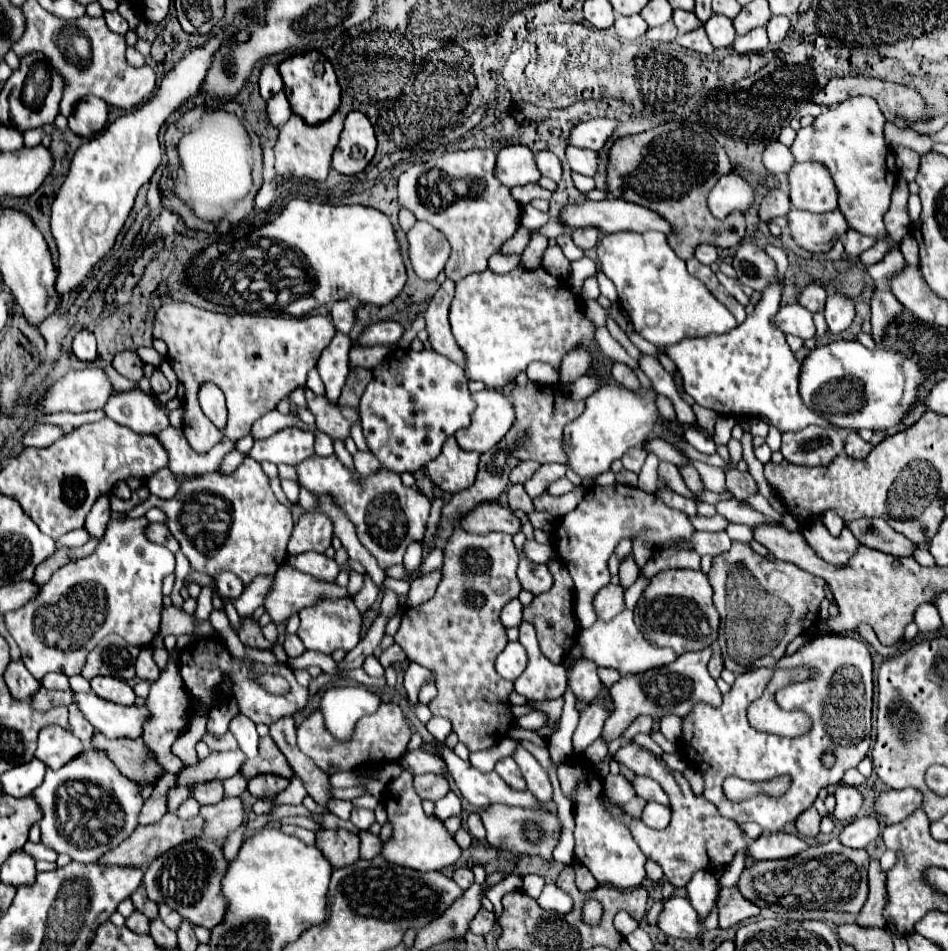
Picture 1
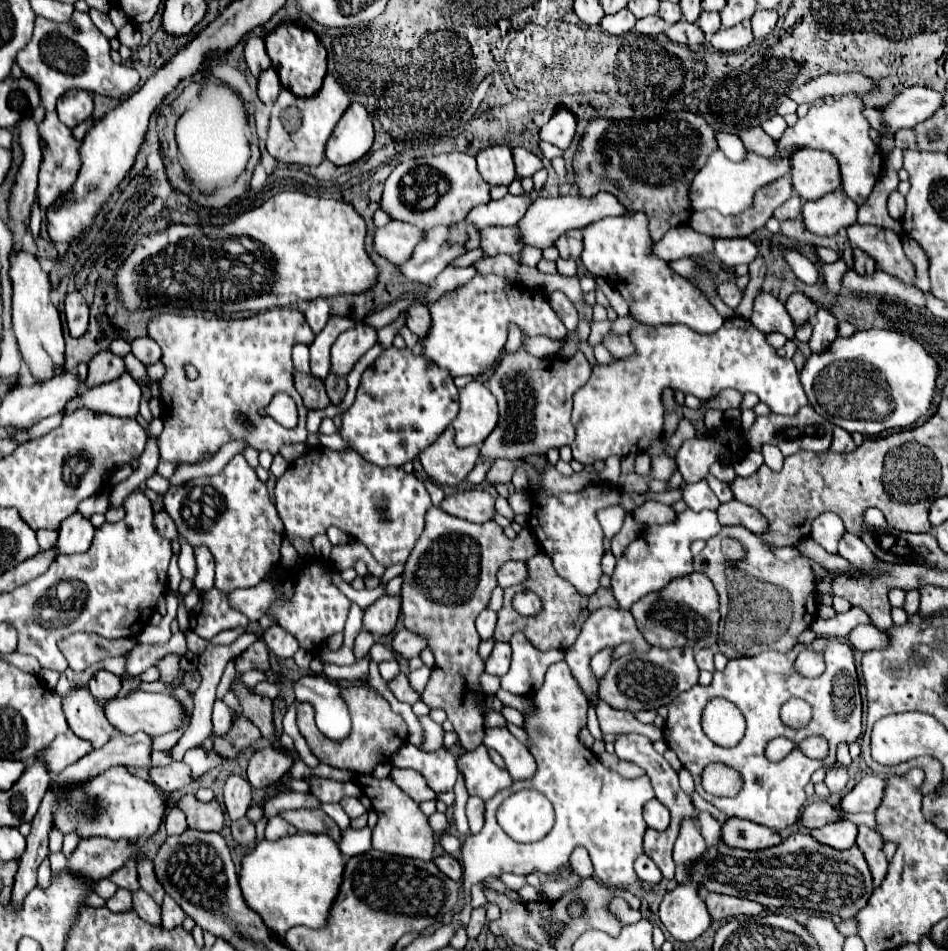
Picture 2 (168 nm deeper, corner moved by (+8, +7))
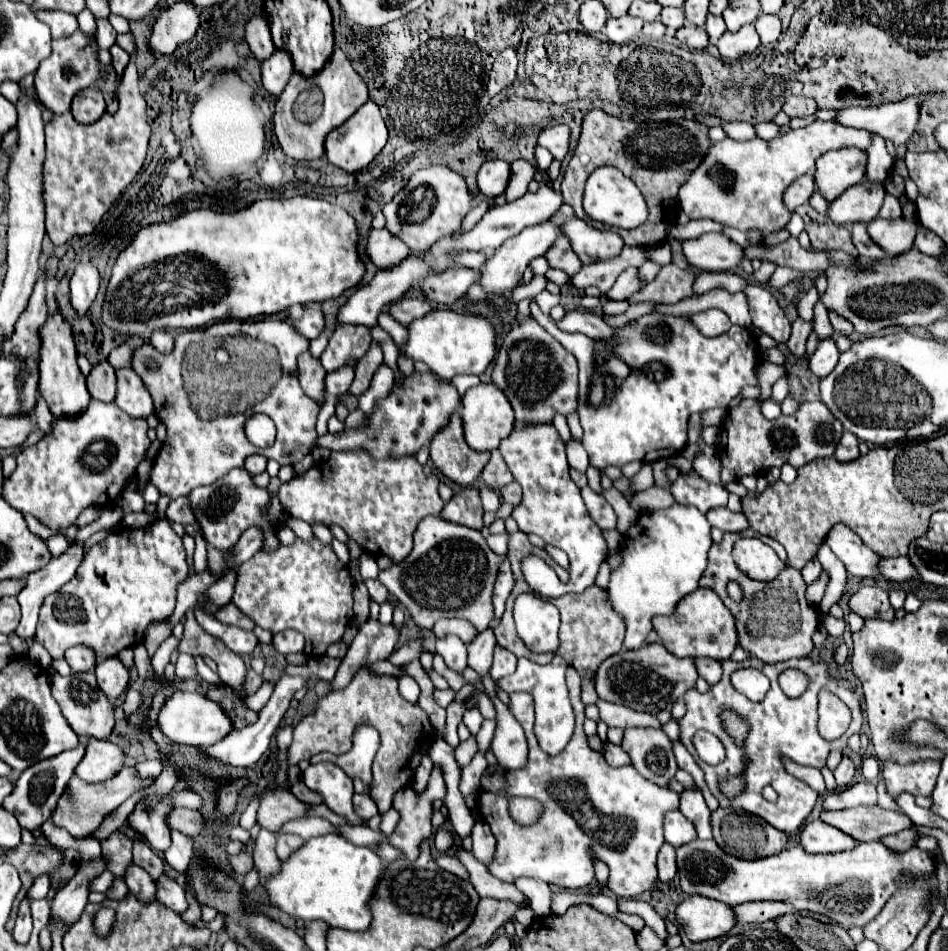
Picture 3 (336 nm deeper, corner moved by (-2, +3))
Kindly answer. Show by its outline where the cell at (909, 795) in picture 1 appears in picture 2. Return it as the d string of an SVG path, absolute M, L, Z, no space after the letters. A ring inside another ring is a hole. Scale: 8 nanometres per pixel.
M863 776L855 788L841 800L841 808L845 812L875 812L885 792L885 780L881 776Z

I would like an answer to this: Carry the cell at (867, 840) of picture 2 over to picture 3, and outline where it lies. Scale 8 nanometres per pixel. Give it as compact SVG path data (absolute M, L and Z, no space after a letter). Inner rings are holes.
M901 830L899 834L891 834L891 836L883 836L881 842L893 852L893 854L903 854L909 848L913 848L913 840L917 838L917 832L913 830Z

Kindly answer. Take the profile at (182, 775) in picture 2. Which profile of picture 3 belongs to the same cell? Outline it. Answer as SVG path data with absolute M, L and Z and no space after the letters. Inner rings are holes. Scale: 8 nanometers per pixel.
M123 766L121 772L113 780L99 782L99 784L87 784L83 780L77 780L77 776L73 776L67 790L63 792L61 802L57 804L57 810L53 812L51 820L53 820L53 824L65 828L73 838L85 838L101 824L105 814L109 814L111 810L121 806L135 792L141 792L141 790L153 786L153 784L155 784L155 778L145 778L143 780L133 766Z

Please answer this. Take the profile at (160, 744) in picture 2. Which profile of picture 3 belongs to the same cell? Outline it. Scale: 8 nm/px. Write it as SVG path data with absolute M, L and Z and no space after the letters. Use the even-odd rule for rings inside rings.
M143 760L143 762L139 762L135 768L137 768L137 772L139 772L141 778L159 776L161 770L163 770L163 762L161 762L161 760Z

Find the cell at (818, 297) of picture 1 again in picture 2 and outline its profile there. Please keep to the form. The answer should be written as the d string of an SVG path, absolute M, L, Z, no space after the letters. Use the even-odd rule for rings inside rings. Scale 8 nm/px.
M793 292L785 304L795 328L803 326L805 322L811 322L817 314L817 304L813 304L803 292Z

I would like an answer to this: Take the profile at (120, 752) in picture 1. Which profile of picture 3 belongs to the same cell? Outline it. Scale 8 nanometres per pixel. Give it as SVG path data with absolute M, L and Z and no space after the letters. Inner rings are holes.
M93 672L73 674L69 678L57 674L51 678L51 692L53 692L53 698L59 702L65 718L69 720L69 724L79 736L93 736L99 740L105 740L111 736L113 726L115 726L113 704L107 700L107 696L97 686L97 678Z

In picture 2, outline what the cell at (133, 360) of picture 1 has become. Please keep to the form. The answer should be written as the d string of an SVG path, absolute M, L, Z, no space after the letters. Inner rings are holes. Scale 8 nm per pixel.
M109 350L95 354L95 356L89 360L87 366L89 366L89 374L87 374L87 380L85 380L85 386L87 386L87 388L95 388L95 386L99 386L99 384L117 380L117 378L121 376L121 372L125 370L123 358L111 354Z

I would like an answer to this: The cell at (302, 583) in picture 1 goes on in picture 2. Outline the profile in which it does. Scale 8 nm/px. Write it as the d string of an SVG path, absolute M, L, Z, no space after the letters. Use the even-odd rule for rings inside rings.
M259 582L253 588L237 588L235 592L229 592L229 604L243 612L251 622L257 622L265 610L271 606L271 602L275 600L275 590L271 586L271 582Z

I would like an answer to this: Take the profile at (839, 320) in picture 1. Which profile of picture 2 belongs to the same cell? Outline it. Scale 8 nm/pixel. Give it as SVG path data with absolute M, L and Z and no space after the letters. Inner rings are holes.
M819 308L813 322L813 336L809 340L811 352L819 354L829 348L829 344L837 338L837 320L827 308Z

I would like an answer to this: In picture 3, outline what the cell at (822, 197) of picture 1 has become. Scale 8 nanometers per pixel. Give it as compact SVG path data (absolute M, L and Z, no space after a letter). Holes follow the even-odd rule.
M841 148L823 154L817 160L815 184L819 194L833 202L849 186L857 184L865 176L865 152L859 148Z

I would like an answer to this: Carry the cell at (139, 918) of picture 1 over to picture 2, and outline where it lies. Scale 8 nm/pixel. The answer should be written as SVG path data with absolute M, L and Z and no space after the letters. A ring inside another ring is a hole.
M119 888L115 892L115 896L111 896L105 904L111 912L127 912L133 908L133 902L131 902L131 892L127 892L125 888Z

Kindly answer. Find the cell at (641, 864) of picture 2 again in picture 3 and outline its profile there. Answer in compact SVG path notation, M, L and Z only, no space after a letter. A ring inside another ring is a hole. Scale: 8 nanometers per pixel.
M663 844L657 856L656 867L658 880L661 882L671 881L678 874L676 863L676 850L671 844Z

